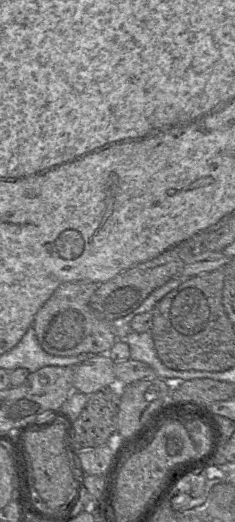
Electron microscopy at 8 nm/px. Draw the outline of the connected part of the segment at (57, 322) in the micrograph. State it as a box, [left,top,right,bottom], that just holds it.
[32,282,117,357]

